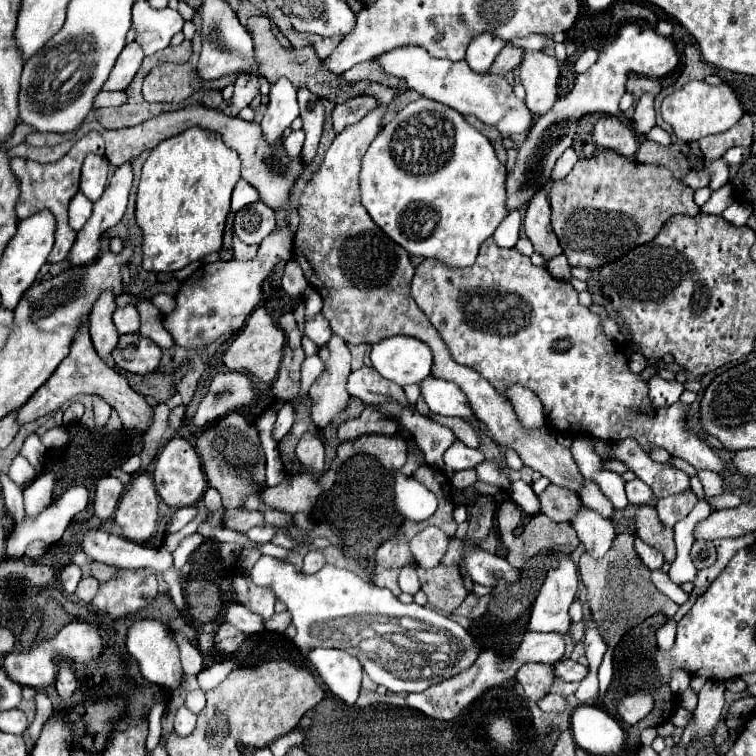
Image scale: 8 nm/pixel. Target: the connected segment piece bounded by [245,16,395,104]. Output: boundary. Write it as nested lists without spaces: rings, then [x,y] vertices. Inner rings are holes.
[[[251,16],[247,20],[247,26],[245,26],[253,38],[253,46],[255,46],[255,58],[257,62],[261,62],[261,74],[265,74],[265,78],[269,80],[269,84],[275,84],[277,78],[285,76],[293,82],[295,88],[301,88],[301,86],[307,86],[315,96],[319,98],[327,98],[327,100],[333,100],[337,104],[341,102],[347,102],[349,98],[355,98],[359,94],[371,94],[375,96],[379,102],[391,102],[395,98],[395,90],[393,88],[387,88],[379,82],[355,82],[355,84],[343,84],[341,82],[341,76],[333,74],[331,70],[325,68],[323,60],[317,58],[317,52],[311,48],[311,46],[305,46],[305,48],[285,48],[279,44],[279,40],[275,38],[273,34],[273,26],[271,26],[271,20],[267,16]]]

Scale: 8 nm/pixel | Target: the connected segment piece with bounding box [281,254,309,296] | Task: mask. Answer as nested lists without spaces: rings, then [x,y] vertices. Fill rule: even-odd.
[[[295,254],[289,258],[287,266],[285,266],[285,274],[283,274],[283,290],[289,294],[289,296],[303,296],[305,288],[309,286],[307,278],[303,276],[303,270],[301,266],[297,264],[295,260]]]

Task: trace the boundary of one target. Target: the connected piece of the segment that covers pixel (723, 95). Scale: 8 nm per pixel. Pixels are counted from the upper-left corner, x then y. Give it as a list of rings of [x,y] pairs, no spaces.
[[[691,80],[685,86],[681,86],[679,90],[675,90],[673,94],[663,98],[661,116],[667,124],[673,126],[675,136],[689,144],[689,142],[695,142],[703,136],[725,132],[731,126],[735,126],[739,122],[739,118],[743,116],[743,108],[727,84],[709,86],[705,82]]]

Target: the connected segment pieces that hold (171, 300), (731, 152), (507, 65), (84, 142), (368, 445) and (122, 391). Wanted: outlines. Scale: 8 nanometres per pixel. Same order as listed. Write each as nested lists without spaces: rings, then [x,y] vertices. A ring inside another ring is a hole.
[[[165,293],[155,294],[151,302],[162,314],[169,314],[175,308],[175,298]]]
[[[729,148],[729,150],[723,154],[723,158],[725,158],[725,162],[727,162],[729,166],[741,164],[747,156],[751,156],[751,150],[749,150],[749,148]]]
[[[505,44],[505,48],[499,52],[495,64],[491,66],[493,70],[489,70],[489,74],[501,74],[501,76],[505,76],[507,72],[515,70],[521,64],[523,56],[525,56],[525,50],[521,46]]]
[[[87,132],[81,140],[77,140],[73,144],[73,148],[57,162],[53,164],[37,164],[33,160],[27,160],[27,158],[13,158],[11,160],[11,170],[13,174],[19,178],[21,182],[21,196],[19,196],[19,202],[17,202],[17,216],[21,220],[25,220],[27,216],[33,216],[35,212],[43,210],[43,208],[49,208],[55,218],[57,218],[57,236],[55,236],[55,246],[51,250],[51,256],[49,256],[49,262],[59,262],[63,258],[67,258],[73,242],[75,242],[75,232],[69,228],[67,224],[67,204],[69,200],[75,196],[75,192],[79,190],[79,174],[81,174],[81,164],[83,164],[83,158],[85,154],[103,154],[105,152],[105,140],[101,138],[99,132]]]
[[[363,436],[355,440],[355,452],[375,456],[385,468],[397,470],[405,464],[405,440],[399,436]]]
[[[85,326],[77,332],[77,338],[73,338],[71,354],[61,362],[61,366],[55,370],[55,374],[49,378],[49,382],[45,382],[37,390],[37,394],[33,394],[19,410],[15,410],[15,418],[17,418],[19,424],[33,422],[33,420],[37,420],[41,416],[47,416],[47,414],[55,412],[63,402],[71,400],[77,394],[99,394],[105,402],[109,402],[119,412],[125,428],[147,430],[151,420],[153,420],[153,408],[145,402],[145,398],[141,394],[137,394],[119,372],[109,368],[97,356],[97,352],[93,350],[91,338],[89,338],[89,330]]]

